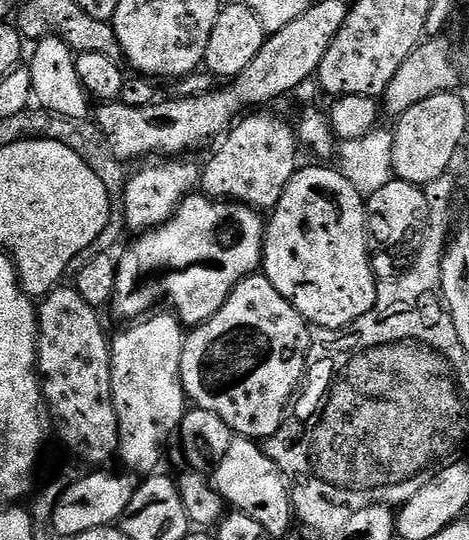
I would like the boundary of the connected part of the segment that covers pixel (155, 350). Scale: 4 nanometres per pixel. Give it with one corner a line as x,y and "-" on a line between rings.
157,311
139,322
133,323
125,332
120,332
111,341
112,349
112,397
114,410
120,419
120,447
123,452
144,452
145,473
157,471
164,447
179,433
186,413
186,397
180,385
180,359
186,339
185,325
171,311

